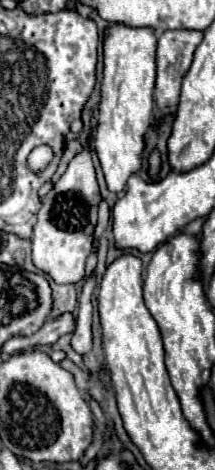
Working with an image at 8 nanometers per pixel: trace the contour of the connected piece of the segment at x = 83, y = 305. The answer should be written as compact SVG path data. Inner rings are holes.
M95 272L91 276L85 278L83 282L83 290L81 290L81 298L79 298L79 322L77 322L77 330L73 332L71 338L71 346L77 354L85 356L91 352L93 346L93 336L91 336L91 294L97 286L95 280Z

